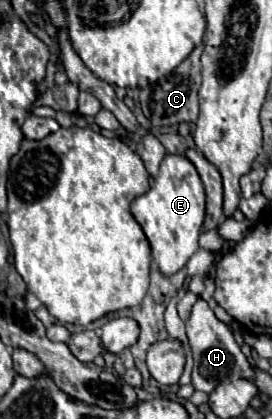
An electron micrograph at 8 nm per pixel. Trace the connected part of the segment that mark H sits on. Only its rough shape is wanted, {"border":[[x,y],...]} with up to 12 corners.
{"border":[[204,300],[186,322],[192,386],[210,394],[220,380],[254,382],[232,330]]}

